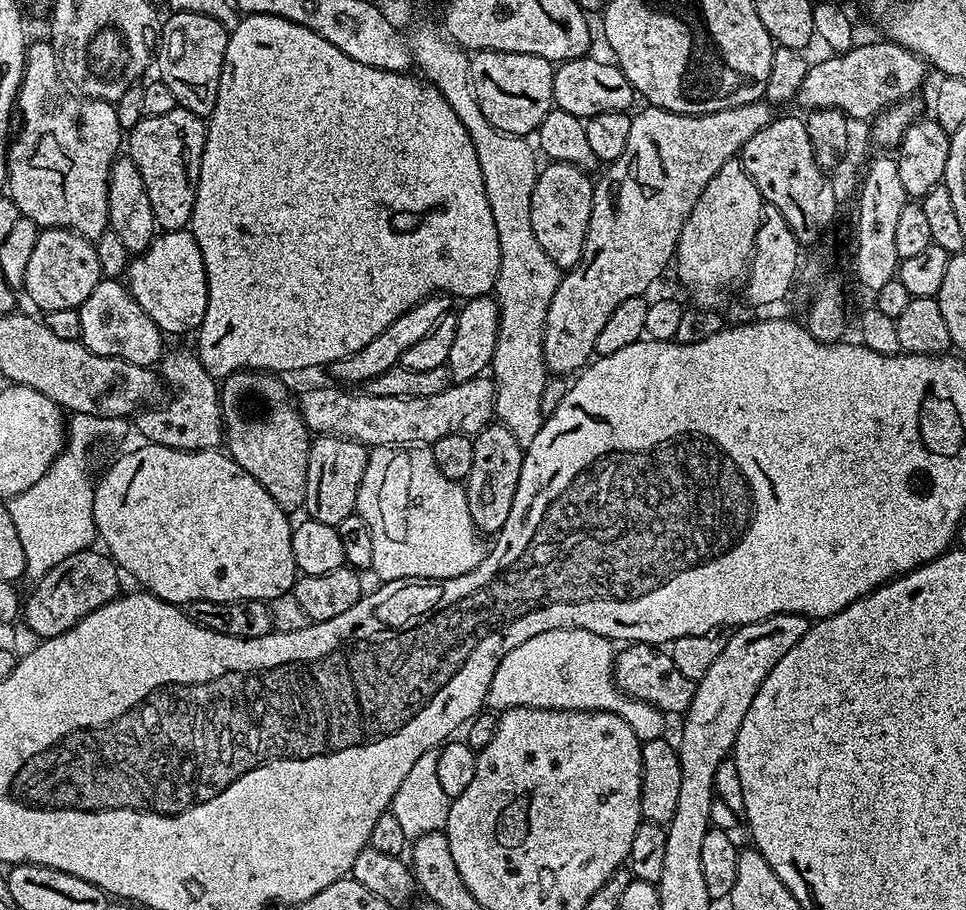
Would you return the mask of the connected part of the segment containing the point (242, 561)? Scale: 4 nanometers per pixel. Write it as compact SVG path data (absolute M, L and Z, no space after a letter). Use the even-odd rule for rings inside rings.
M141 443L141 448L120 456L108 468L104 477L95 481L95 492L93 494L93 518L96 523L96 535L99 543L104 543L107 555L116 561L117 565L125 573L129 572L137 580L143 591L152 593L159 600L167 604L183 606L192 600L205 600L206 602L234 602L235 600L262 600L271 602L279 596L291 593L292 587L296 585L298 573L294 562L294 546L292 545L293 521L288 521L289 513L238 462L220 450L210 452L183 452L157 444Z

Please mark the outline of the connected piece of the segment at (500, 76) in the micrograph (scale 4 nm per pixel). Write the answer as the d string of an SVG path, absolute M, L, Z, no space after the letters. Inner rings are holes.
M478 52L470 59L470 78L482 114L499 132L531 137L553 105L554 64L534 54Z

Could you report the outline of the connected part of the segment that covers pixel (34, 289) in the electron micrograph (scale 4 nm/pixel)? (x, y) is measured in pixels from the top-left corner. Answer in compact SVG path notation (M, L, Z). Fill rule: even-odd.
M46 228L34 246L34 255L26 266L23 291L47 314L54 310L78 308L90 298L101 280L96 245L68 228Z

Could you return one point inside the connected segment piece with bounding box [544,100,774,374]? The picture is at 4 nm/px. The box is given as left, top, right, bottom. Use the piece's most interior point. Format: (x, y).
(639, 207)

